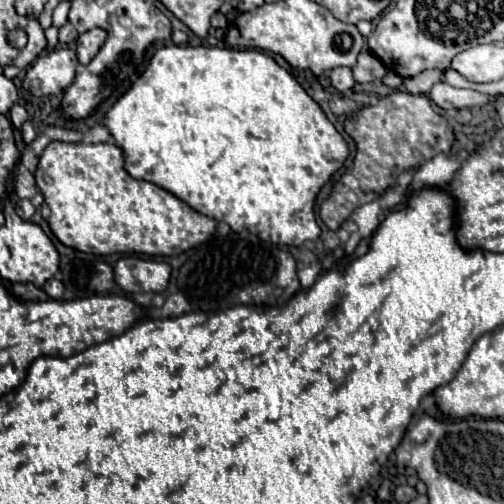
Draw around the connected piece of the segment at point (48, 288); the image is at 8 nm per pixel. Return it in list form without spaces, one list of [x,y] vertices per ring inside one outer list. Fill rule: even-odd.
[[[49,279],[45,285],[43,285],[43,289],[45,289],[45,293],[49,295],[49,297],[53,297],[53,299],[61,299],[61,295],[63,295],[63,283],[59,281],[59,279]]]

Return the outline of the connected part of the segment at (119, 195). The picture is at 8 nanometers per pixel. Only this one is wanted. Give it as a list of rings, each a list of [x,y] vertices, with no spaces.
[[[53,141],[47,145],[39,159],[39,167],[35,173],[37,187],[45,195],[45,203],[51,209],[49,227],[55,237],[77,251],[93,253],[93,255],[111,255],[111,253],[139,253],[139,255],[179,255],[191,247],[207,241],[215,229],[217,221],[209,219],[187,203],[171,195],[169,191],[147,183],[137,181],[125,171],[123,151],[113,143],[61,143]]]

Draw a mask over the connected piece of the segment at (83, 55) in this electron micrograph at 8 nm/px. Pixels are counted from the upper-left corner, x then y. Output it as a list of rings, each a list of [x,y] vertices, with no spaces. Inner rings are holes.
[[[91,29],[91,31],[85,31],[83,35],[79,35],[77,49],[75,49],[79,65],[87,65],[97,55],[101,45],[105,43],[105,37],[107,37],[107,33],[103,29]]]

